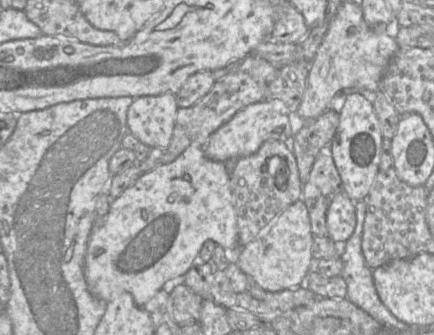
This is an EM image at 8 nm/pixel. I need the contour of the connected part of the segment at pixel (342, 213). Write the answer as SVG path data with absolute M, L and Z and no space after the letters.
M342 191L329 205L326 214L328 236L334 242L346 242L353 234L356 225L355 202Z

